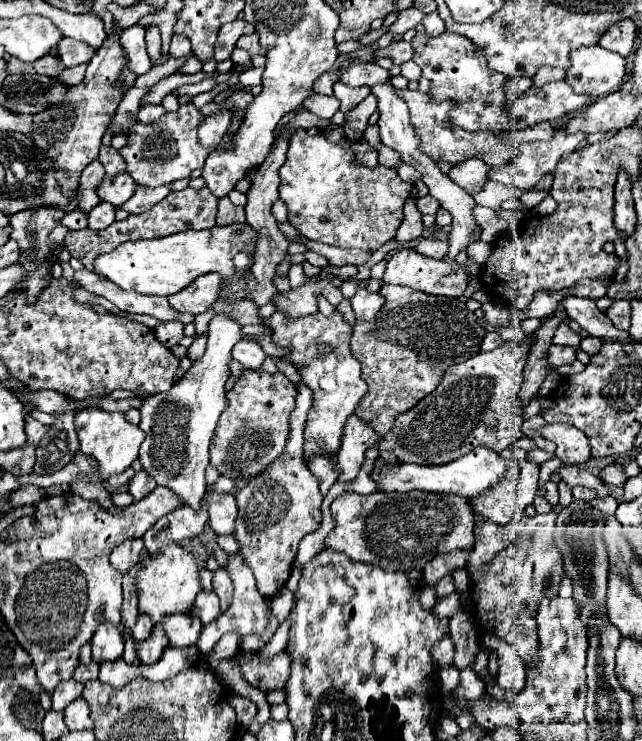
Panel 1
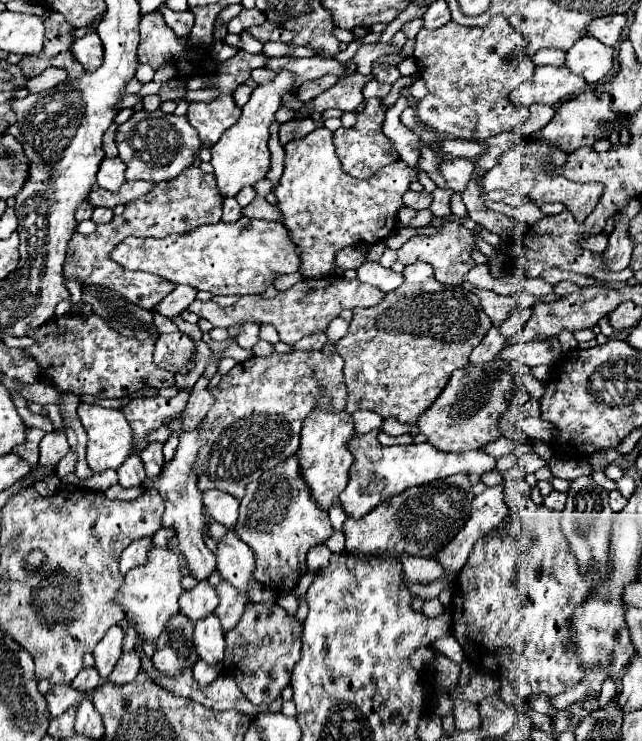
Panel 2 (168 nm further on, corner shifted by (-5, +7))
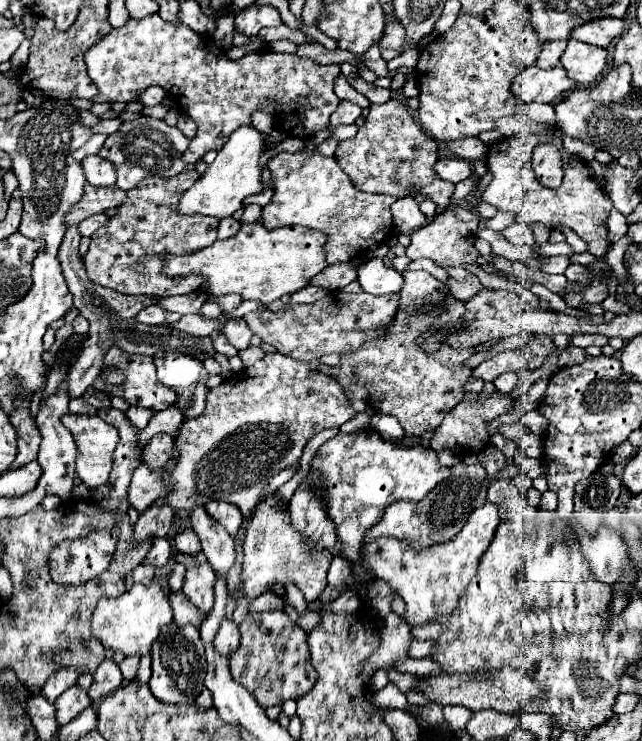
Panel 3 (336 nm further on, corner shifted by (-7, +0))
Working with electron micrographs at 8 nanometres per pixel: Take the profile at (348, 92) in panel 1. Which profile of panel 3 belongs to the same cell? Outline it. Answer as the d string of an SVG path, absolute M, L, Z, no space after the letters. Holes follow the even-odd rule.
M341 100L337 110L331 114L331 124L339 126L339 124L353 124L357 118L361 116L361 108L349 100Z

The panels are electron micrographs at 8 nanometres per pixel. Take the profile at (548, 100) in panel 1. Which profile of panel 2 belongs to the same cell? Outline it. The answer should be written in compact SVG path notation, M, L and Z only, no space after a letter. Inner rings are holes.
M547 65L547 67L535 67L533 77L515 89L511 93L511 99L513 103L525 107L533 103L555 107L563 99L581 93L585 87L587 87L585 79L581 75L571 73L565 65L561 67Z

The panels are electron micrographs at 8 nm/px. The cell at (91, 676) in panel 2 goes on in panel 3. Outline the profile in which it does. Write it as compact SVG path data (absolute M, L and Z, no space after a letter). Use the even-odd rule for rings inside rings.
M73 684L71 688L67 688L57 700L55 700L55 706L57 706L57 720L59 724L67 724L69 720L73 720L79 712L83 712L87 706L91 706L91 698L87 696L87 690Z

